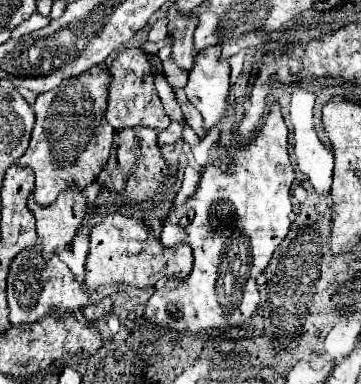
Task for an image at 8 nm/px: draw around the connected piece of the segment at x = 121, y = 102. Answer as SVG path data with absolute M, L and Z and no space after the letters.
M128 48L120 50L114 60L106 64L108 74L112 76L114 82L108 86L108 106L106 106L106 120L116 128L126 128L126 126L150 126L156 132L162 132L168 128L170 118L166 116L164 108L158 100L156 88L154 88L154 78L150 76L150 66L146 60L146 54L140 48Z

